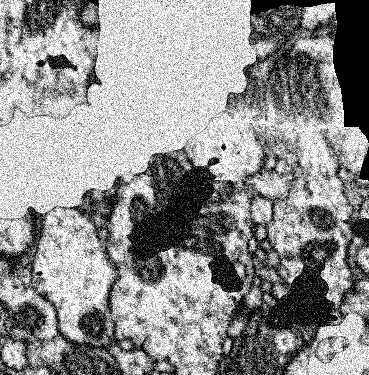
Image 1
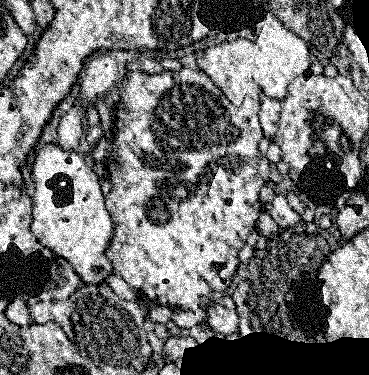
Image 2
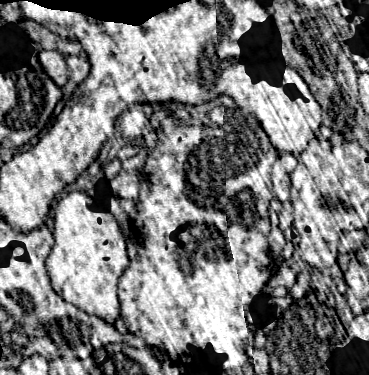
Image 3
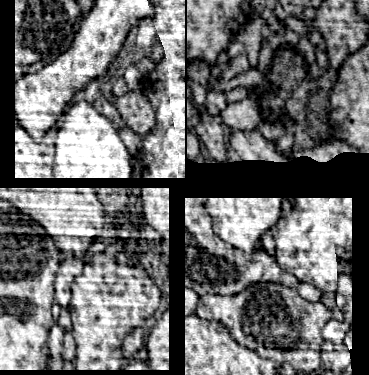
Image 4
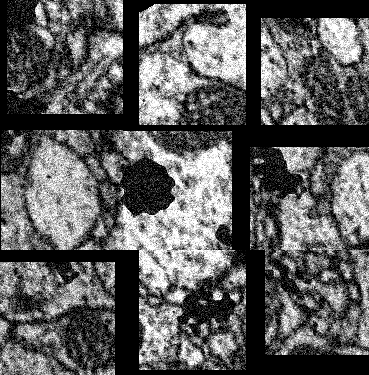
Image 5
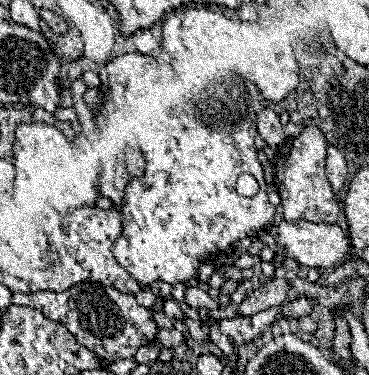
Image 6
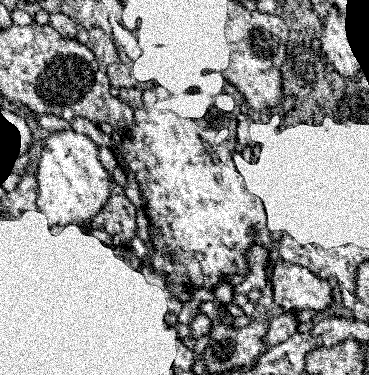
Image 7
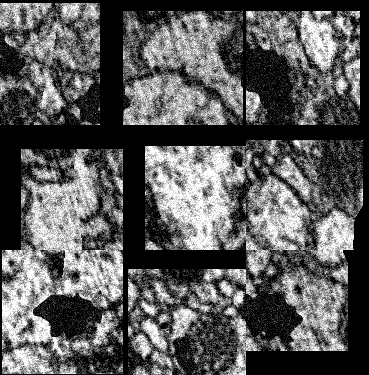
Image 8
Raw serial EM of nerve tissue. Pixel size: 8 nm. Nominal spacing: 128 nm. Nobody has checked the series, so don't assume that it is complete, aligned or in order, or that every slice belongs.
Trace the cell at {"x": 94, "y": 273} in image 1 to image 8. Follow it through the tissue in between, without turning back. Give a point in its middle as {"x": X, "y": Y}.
{"x": 63, "y": 222}

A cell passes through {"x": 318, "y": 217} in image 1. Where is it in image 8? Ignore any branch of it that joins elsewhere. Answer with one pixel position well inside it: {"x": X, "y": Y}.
{"x": 277, "y": 220}

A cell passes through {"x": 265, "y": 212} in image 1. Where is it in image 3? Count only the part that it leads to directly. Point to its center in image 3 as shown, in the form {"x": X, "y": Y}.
{"x": 283, "y": 167}

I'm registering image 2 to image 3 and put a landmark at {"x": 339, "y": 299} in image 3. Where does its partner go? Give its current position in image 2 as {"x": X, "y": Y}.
{"x": 327, "y": 236}

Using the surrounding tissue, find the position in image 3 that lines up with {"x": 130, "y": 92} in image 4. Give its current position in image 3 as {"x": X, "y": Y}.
{"x": 122, "y": 173}

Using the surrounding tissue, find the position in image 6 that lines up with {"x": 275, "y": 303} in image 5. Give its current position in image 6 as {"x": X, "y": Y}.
{"x": 257, "y": 317}

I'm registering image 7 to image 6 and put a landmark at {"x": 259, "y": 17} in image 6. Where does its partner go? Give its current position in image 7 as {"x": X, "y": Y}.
{"x": 270, "y": 13}

